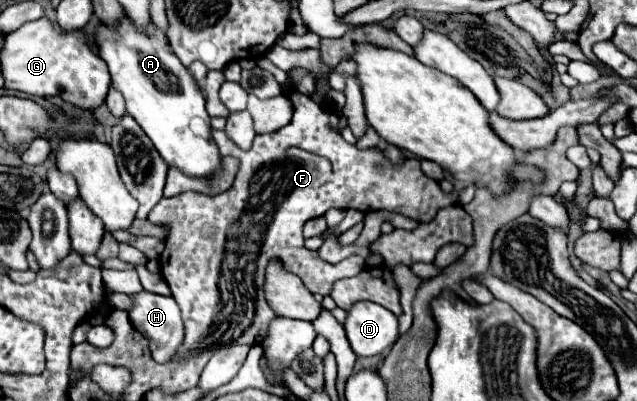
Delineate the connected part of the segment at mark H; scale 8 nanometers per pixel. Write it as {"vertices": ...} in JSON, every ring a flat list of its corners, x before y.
{"vertices":[[140,291,134,295,134,307,130,309,130,321,140,331,152,349,152,357,158,363,168,363,176,355,180,341,184,341,184,329,180,309,172,297]]}

